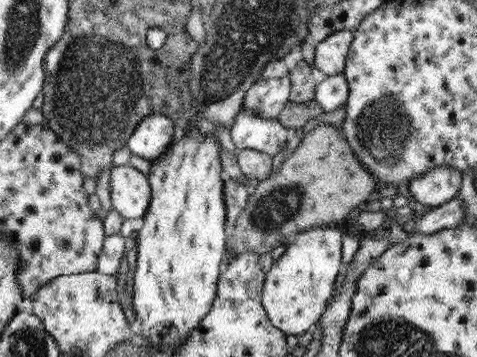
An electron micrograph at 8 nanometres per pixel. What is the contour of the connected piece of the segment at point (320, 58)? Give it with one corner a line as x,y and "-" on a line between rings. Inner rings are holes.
343,29
328,35
321,40
315,48
314,67
320,69
325,75
344,73
347,65
348,52
351,49
354,33

